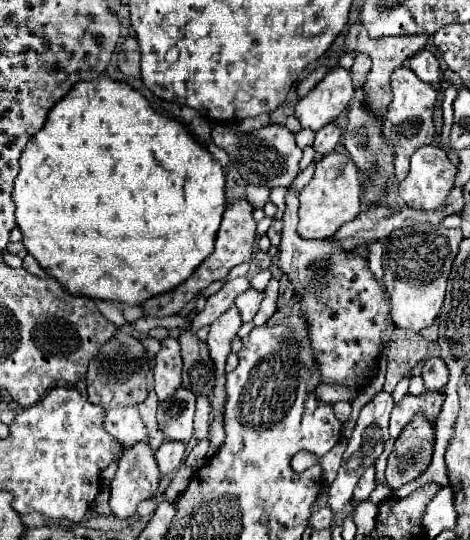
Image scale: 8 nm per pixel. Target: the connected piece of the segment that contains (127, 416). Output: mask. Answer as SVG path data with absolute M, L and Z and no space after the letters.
M132 405L104 411L102 427L106 433L116 437L124 447L148 439L146 427L138 415L138 407L132 407Z

